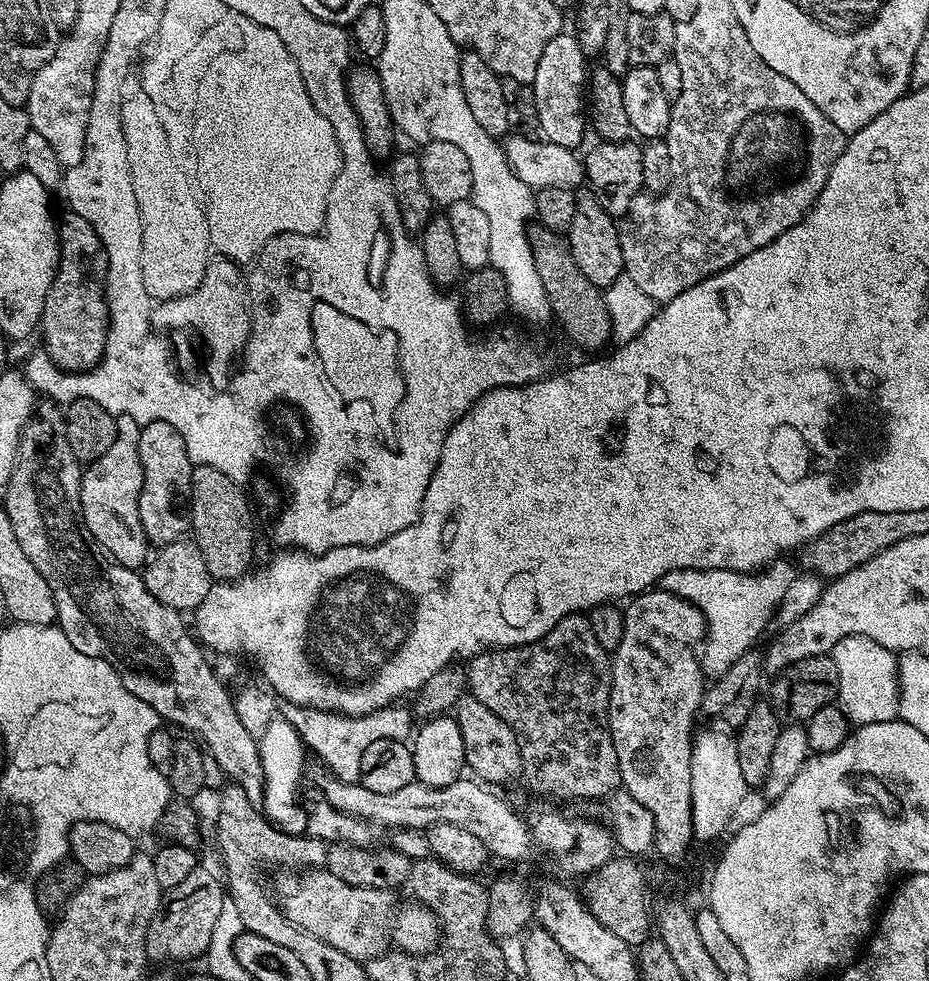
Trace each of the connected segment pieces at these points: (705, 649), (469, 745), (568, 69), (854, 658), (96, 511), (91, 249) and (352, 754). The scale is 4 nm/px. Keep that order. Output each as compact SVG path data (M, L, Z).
M777 558L771 565L755 574L750 572L731 572L725 568L683 568L666 574L659 583L659 587L666 592L672 592L690 601L704 616L706 635L702 641L702 655L699 657L700 667L709 677L715 678L722 675L734 662L740 660L743 652L753 647L752 639L768 624L768 619L773 619L774 613L782 602L782 594L790 590L790 582L795 580L798 572L787 564L787 559Z
M465 692L460 696L454 709L454 719L462 730L465 763L470 770L472 768L475 777L497 786L496 784L506 782L523 771L521 748L511 726L503 722L502 718L498 718L471 693Z
M561 34L546 42L542 58L538 61L538 74L534 74L531 87L538 106L539 121L544 139L549 144L579 149L586 132L586 57L575 35Z
M847 636L830 653L838 666L838 707L853 725L877 724L897 719L900 711L900 680L896 676L897 653L865 636Z
M116 416L114 443L106 454L83 469L80 478L80 505L86 530L94 534L104 551L127 568L143 569L150 559L148 535L138 514L142 494L142 458L138 458L138 438L142 425L129 416Z
M71 210L65 211L65 216L62 215L58 220L58 239L60 241L60 264L56 268L56 277L54 282L50 286L50 294L46 294L46 302L44 303L44 315L42 317L42 332L44 328L44 344L42 344L43 351L47 352L53 364L57 364L65 372L87 372L96 367L99 364L102 357L104 357L104 347L108 341L108 321L110 319L108 315L108 301L104 295L104 289L98 283L88 280L88 263L97 255L101 255L102 249L100 247L100 239L98 234L94 230L94 226L90 226L90 222L86 222L86 218L82 218L82 214L73 212Z
M292 706L286 712L290 723L296 727L307 747L317 752L328 763L327 771L341 782L356 782L360 779L362 754L366 754L366 746L379 740L407 741L413 735L414 716L401 706L380 708L377 712L367 712L365 716L343 716L334 711L317 710L307 706Z

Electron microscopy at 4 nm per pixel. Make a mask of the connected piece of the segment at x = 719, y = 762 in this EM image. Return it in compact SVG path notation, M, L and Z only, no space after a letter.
M704 728L695 733L692 742L692 761L690 762L690 794L692 795L692 835L697 841L716 840L724 832L724 827L732 820L736 807L750 792L746 778L742 778L742 769L738 766L736 737L731 731L720 728Z

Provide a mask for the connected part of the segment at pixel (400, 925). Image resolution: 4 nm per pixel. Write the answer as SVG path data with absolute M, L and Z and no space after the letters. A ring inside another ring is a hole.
M320 866L313 872L302 873L300 880L286 885L284 897L279 897L278 904L284 917L297 928L314 934L314 938L334 946L334 950L342 950L342 954L355 960L379 956L387 951L388 945L413 954L423 953L431 945L428 943L432 940L432 924L434 928L432 911L415 902L400 904L395 896L387 888L352 886L342 878L334 878L327 867Z

